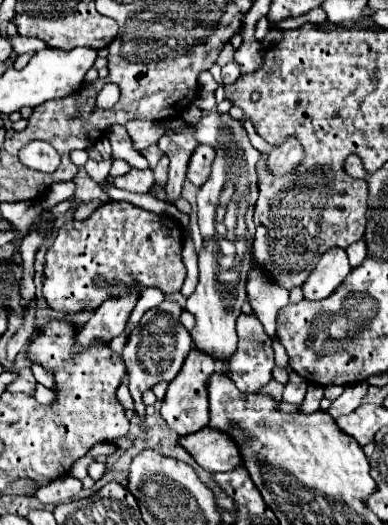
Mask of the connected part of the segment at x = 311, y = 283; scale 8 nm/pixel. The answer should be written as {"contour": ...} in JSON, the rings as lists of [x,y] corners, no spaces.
{"contour":[[[331,247],[323,253],[317,267],[309,273],[303,291],[305,299],[317,301],[329,297],[345,279],[345,275],[351,271],[347,251],[341,247]]]}

